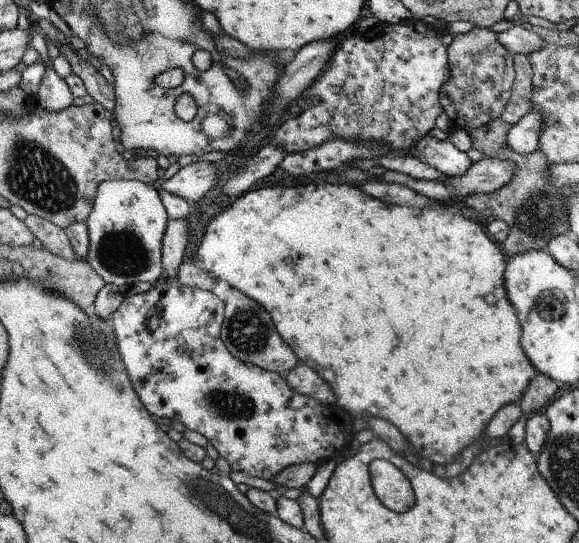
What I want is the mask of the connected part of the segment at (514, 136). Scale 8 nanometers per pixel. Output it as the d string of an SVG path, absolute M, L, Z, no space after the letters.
M532 111L525 114L507 134L509 147L518 154L530 154L539 150L539 134L543 129L540 113Z

